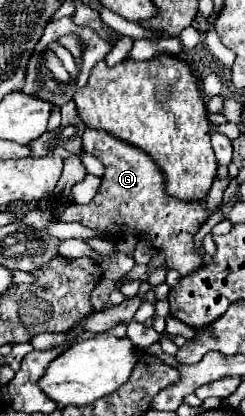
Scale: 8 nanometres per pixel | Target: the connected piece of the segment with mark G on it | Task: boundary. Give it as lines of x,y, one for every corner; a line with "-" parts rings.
87,129
83,135
83,147
105,165
103,183
89,205
69,203
61,215
61,221
77,221
115,239
133,233
145,233
147,237
151,237
153,247
167,255
165,265
169,269
175,269
181,275
199,269
203,265
203,257
195,251
193,237
209,219
205,201
179,201
177,197
167,195
165,175
151,159
151,155
127,141
109,135
107,131

